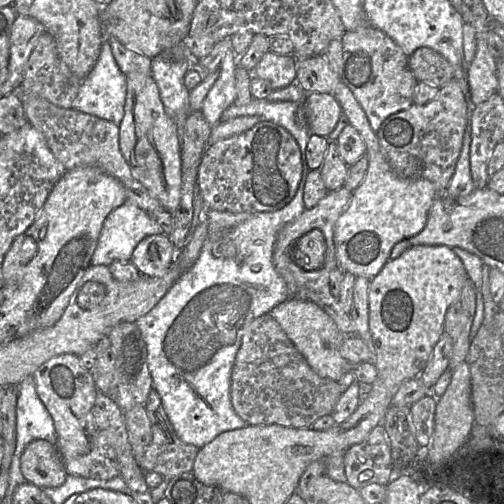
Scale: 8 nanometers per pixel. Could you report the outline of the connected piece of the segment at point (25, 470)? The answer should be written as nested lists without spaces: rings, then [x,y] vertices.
[[[33,440],[26,446],[20,469],[26,482],[41,489],[61,486],[68,475],[60,451],[47,440]]]

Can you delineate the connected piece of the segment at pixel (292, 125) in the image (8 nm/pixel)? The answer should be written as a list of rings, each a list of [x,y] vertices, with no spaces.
[[[252,99],[246,105],[230,105],[223,113],[220,122],[228,121],[238,116],[258,116],[262,121],[278,121],[284,125],[293,137],[308,145],[312,133],[308,125],[298,123],[298,112],[301,109],[299,102],[292,101],[269,101],[267,99]]]

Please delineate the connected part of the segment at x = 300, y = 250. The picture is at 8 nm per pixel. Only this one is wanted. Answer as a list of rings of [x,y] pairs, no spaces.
[[[311,230],[300,237],[296,243],[298,243],[298,248],[293,249],[291,257],[294,259],[296,253],[297,260],[294,261],[299,267],[307,271],[314,271],[324,265],[326,240],[321,230]]]

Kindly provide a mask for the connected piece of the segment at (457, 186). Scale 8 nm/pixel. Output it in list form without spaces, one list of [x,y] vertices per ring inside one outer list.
[[[470,117],[464,133],[462,149],[456,164],[455,172],[446,190],[451,198],[465,197],[475,189],[470,169],[471,127]]]

